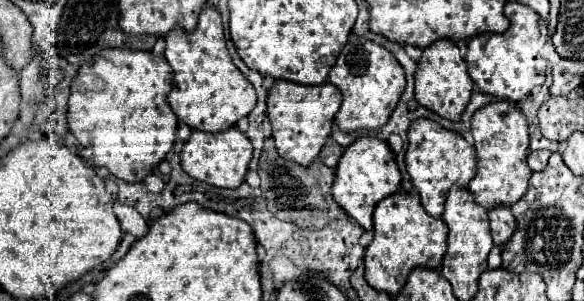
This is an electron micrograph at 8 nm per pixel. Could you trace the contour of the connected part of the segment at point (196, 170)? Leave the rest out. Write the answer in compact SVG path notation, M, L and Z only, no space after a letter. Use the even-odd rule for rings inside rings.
M228 128L222 134L208 134L208 132L194 130L190 140L184 144L180 160L184 172L200 182L218 188L238 188L244 182L248 164L252 160L252 144L238 128Z

